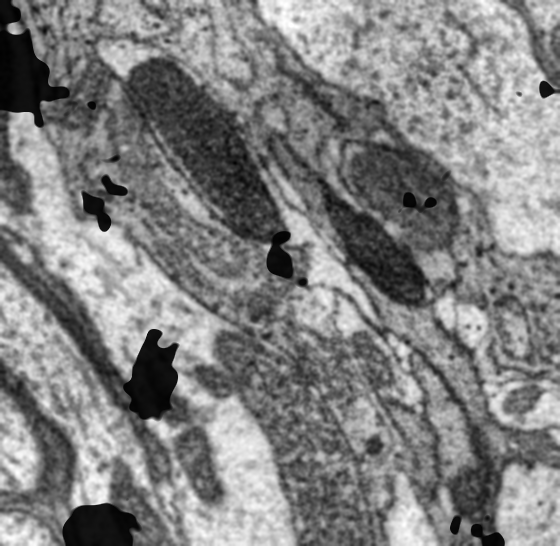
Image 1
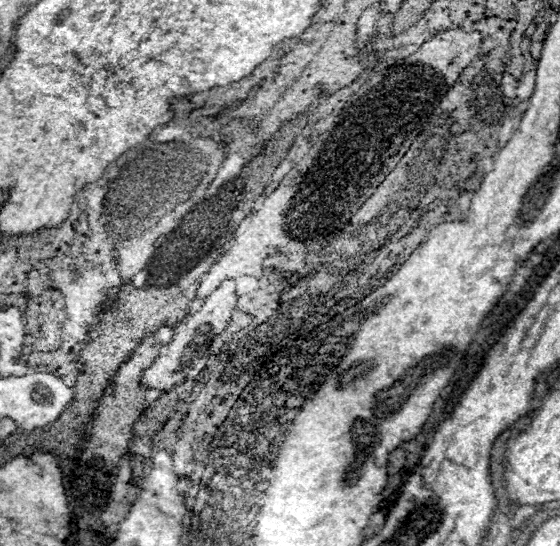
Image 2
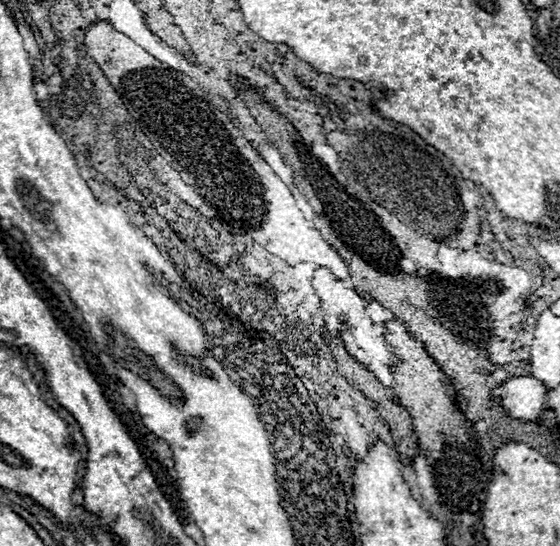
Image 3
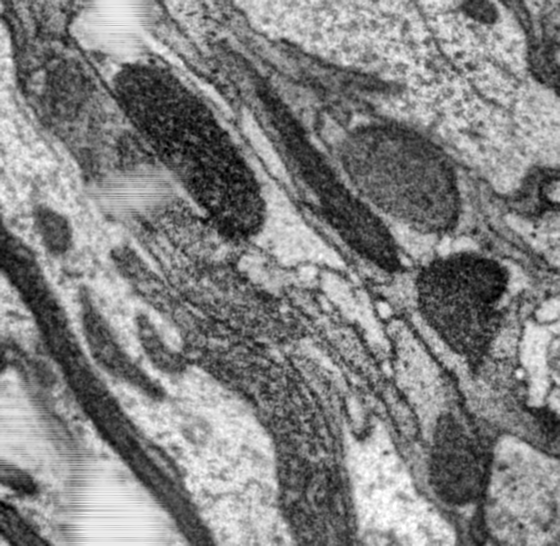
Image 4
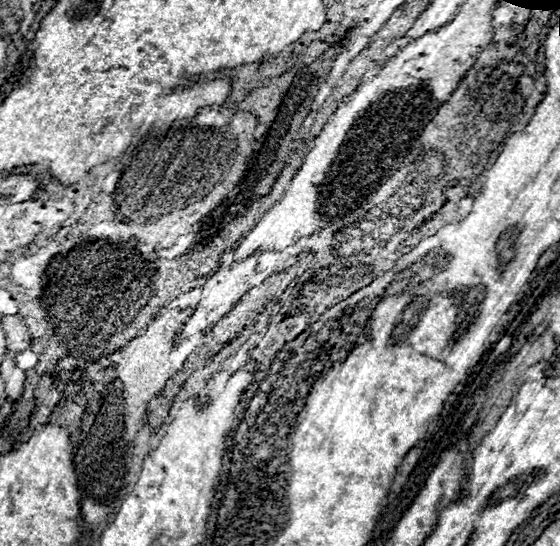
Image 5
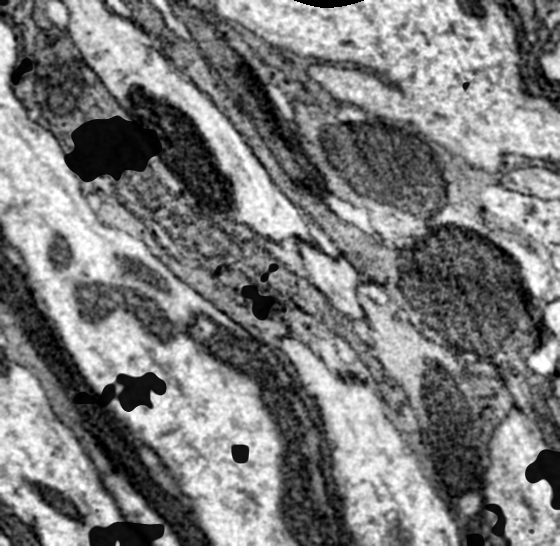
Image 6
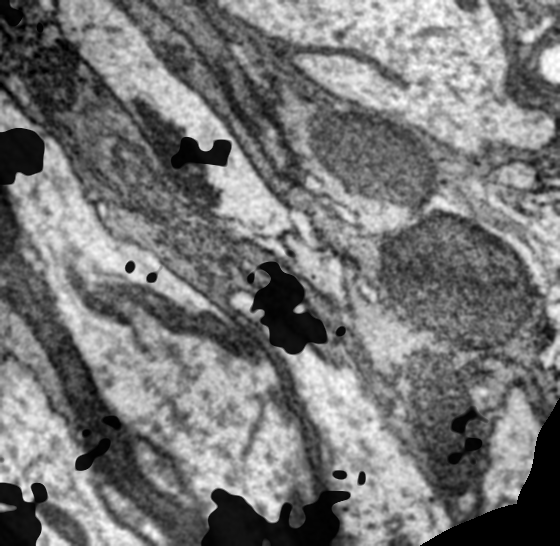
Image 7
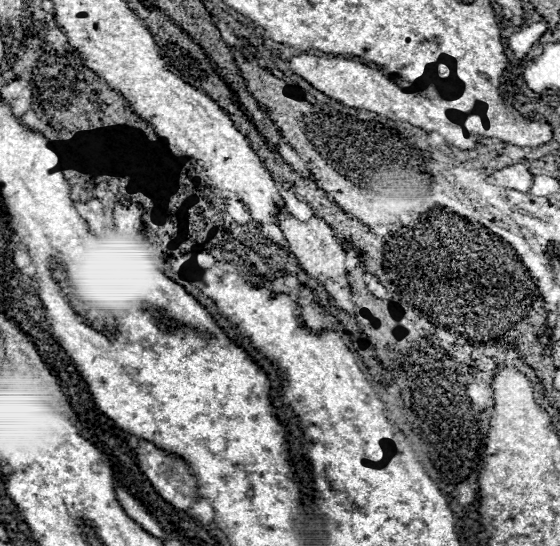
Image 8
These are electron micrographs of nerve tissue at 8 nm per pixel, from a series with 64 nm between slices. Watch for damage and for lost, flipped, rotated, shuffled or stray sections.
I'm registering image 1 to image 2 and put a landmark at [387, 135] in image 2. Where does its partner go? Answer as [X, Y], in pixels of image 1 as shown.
[176, 131]

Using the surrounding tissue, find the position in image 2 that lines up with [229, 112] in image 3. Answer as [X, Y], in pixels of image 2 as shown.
[332, 116]

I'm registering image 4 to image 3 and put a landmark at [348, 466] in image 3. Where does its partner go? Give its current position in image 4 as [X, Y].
[354, 465]

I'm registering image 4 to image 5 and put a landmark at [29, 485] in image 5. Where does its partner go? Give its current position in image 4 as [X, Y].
[532, 479]

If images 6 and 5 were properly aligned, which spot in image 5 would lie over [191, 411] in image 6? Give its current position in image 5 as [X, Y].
[375, 407]

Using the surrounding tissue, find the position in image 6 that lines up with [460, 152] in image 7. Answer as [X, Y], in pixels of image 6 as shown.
[465, 155]

